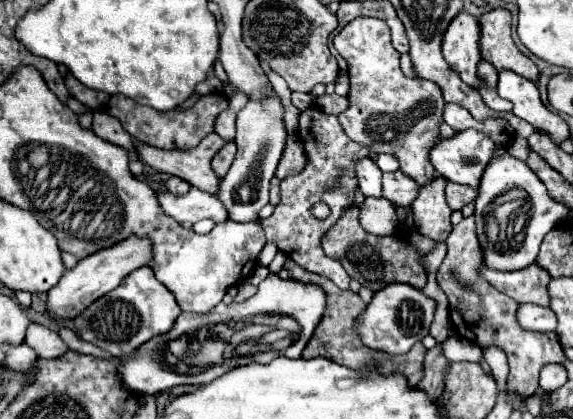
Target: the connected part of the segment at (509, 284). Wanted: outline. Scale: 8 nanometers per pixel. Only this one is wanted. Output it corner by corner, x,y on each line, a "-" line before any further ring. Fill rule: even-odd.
536,262
520,272
490,272
488,268
480,268
480,276
516,302
548,306
546,284
550,282
550,274

